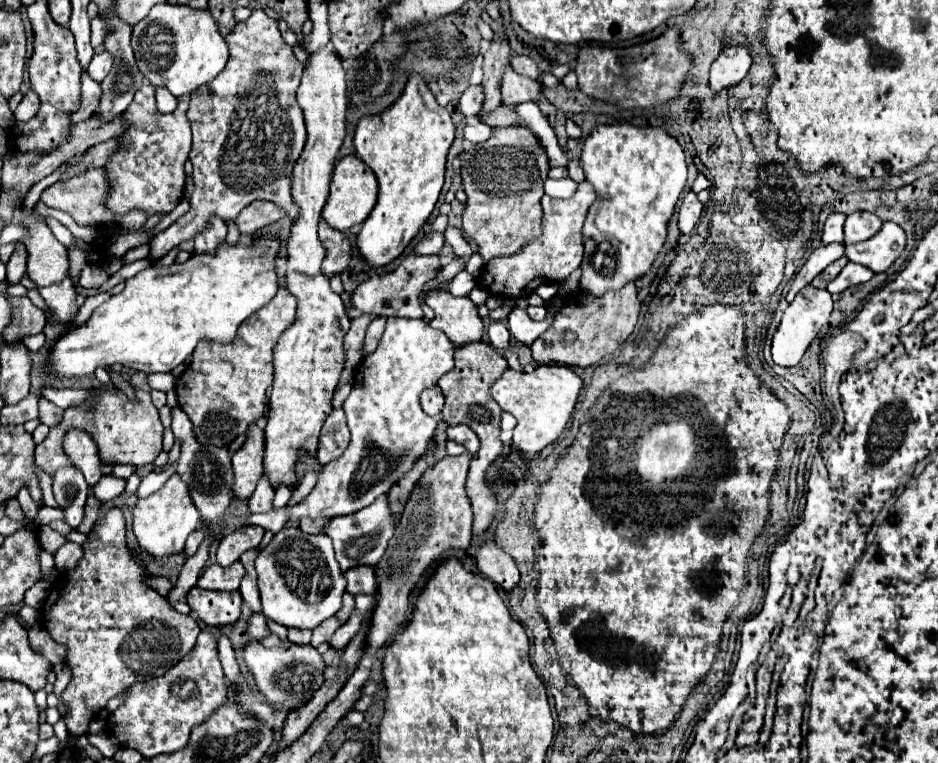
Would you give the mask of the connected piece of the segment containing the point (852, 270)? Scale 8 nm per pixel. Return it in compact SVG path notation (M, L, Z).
M846 263L846 267L838 273L838 277L834 281L828 283L828 291L834 295L834 293L842 293L844 289L852 287L852 285L860 285L860 283L866 283L872 279L872 271L864 265L856 265L856 263Z

